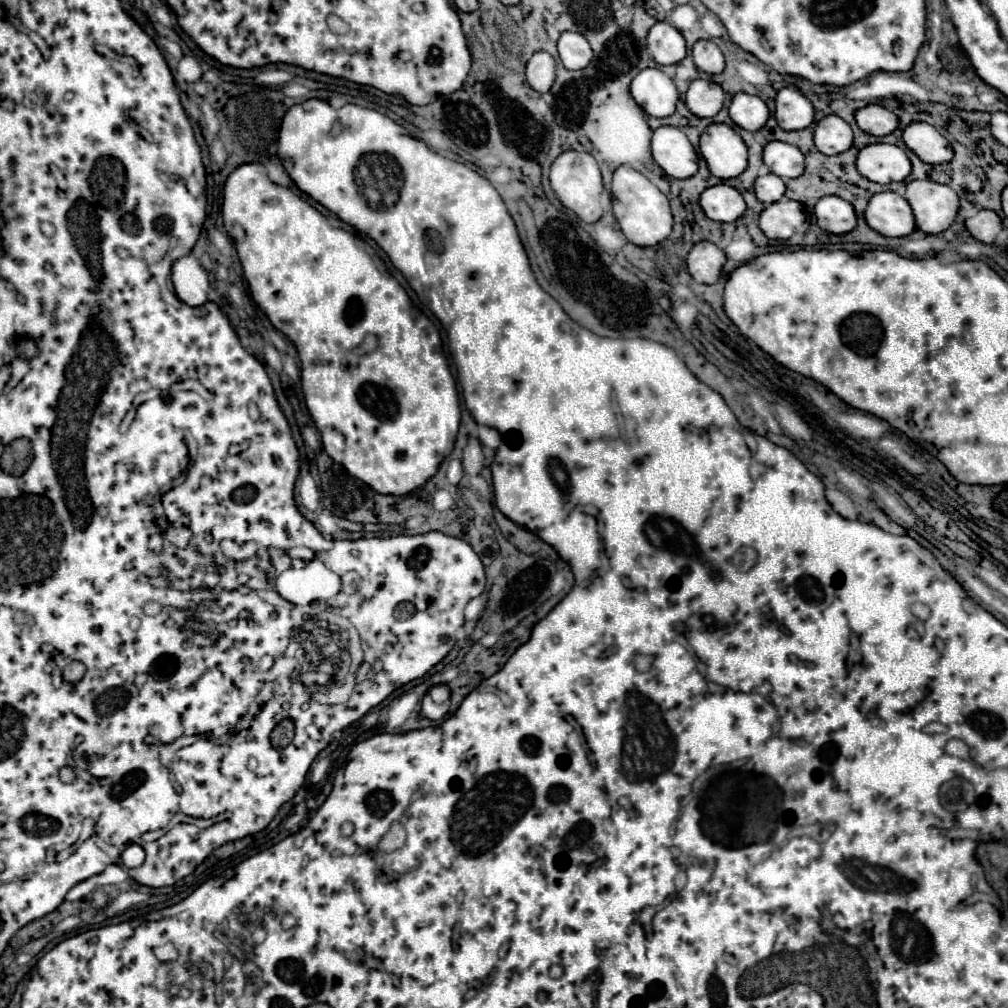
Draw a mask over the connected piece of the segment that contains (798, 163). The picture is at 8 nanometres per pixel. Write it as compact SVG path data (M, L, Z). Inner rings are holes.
M770 141L764 147L764 163L782 179L798 177L804 171L804 155L798 147L784 141Z

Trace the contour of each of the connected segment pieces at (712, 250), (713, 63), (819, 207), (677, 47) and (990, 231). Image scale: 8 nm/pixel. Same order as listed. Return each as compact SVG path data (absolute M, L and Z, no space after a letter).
M710 241L696 243L690 249L690 255L686 259L688 271L694 277L696 283L716 283L720 277L720 269L726 261L726 255L722 249L718 249Z
M700 39L692 47L692 59L704 73L720 73L724 69L724 55L716 43Z
M836 195L822 197L816 203L814 215L816 215L818 227L828 233L842 235L842 233L848 233L856 227L854 207L850 207L850 203L846 203L846 199L836 197Z
M658 21L652 25L652 29L648 31L646 45L652 51L654 61L658 65L680 63L686 55L686 43L682 33L664 21Z
M978 211L978 215L966 219L966 229L970 235L982 243L994 243L996 235L1002 231L1002 221L994 211Z

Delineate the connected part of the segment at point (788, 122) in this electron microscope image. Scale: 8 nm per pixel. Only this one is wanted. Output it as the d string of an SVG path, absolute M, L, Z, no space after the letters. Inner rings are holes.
M784 87L776 95L774 119L778 127L786 131L796 131L812 125L814 109L812 103L794 87Z

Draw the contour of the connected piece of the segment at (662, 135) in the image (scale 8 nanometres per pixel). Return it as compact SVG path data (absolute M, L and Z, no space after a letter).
M658 127L654 131L652 157L674 179L686 179L698 171L696 151L678 127Z

